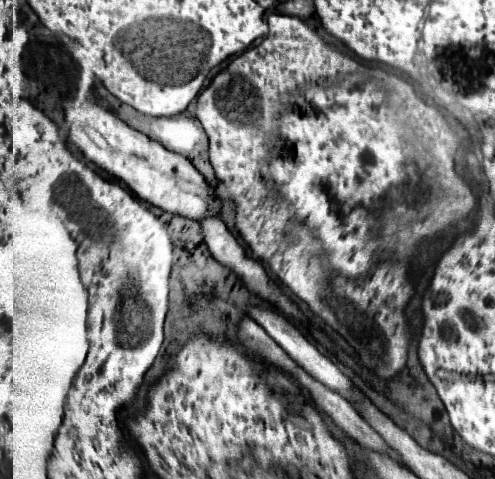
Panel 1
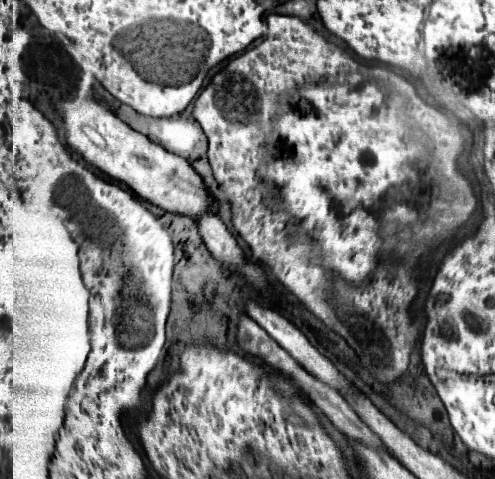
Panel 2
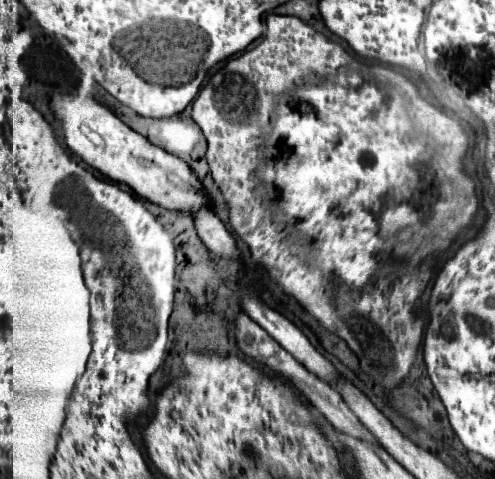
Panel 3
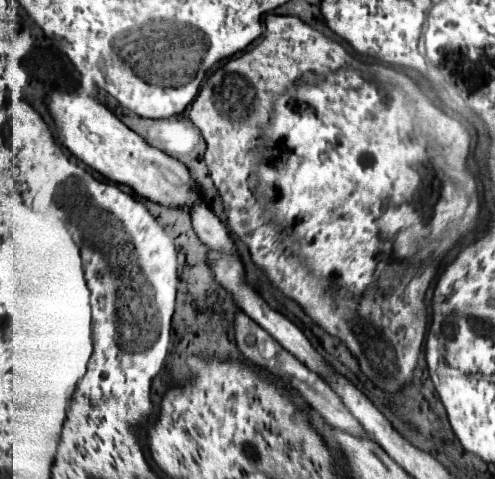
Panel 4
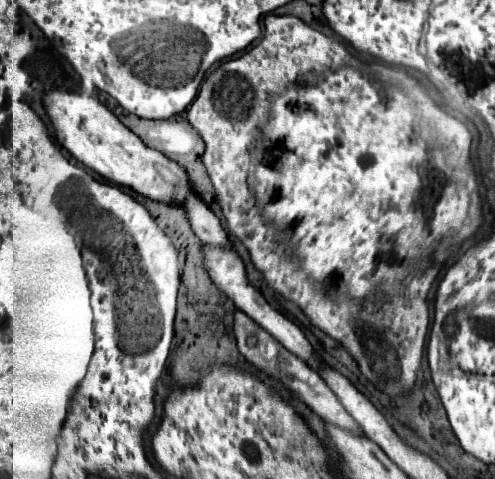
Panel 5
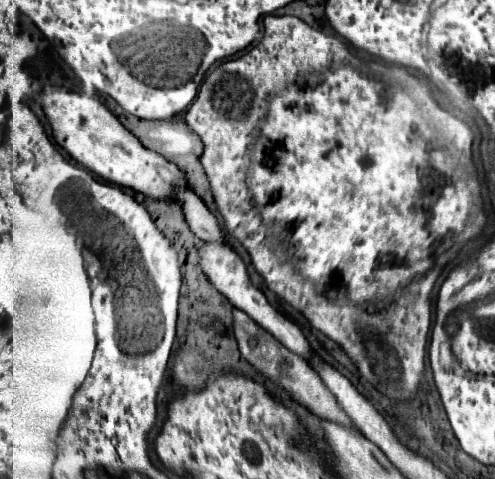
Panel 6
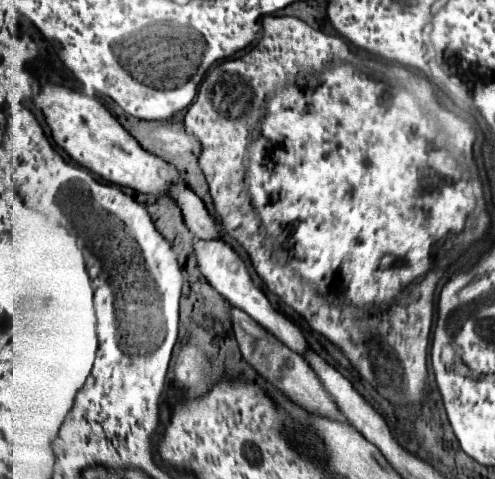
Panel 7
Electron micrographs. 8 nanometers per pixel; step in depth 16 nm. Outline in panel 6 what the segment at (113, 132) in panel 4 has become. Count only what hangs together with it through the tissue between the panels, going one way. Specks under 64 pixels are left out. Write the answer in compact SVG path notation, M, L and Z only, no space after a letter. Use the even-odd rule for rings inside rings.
M44 88L38 102L48 116L56 142L68 150L74 160L100 174L108 182L128 186L134 192L140 192L154 200L172 202L180 198L180 192L176 190L190 188L184 172L174 162L146 148L128 128L120 124L120 120L104 104L100 104L98 98L82 96L64 88Z

